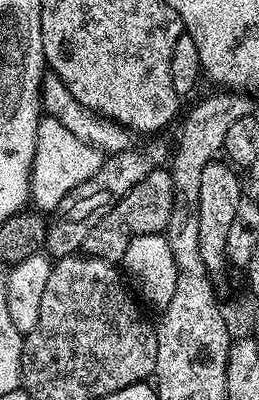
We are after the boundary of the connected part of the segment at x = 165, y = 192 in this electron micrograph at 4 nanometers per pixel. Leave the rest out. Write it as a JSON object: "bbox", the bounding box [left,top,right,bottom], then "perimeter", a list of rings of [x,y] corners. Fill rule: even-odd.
{"bbox":[84,167,172,263],"perimeter":[[[165,167],[151,171],[151,175],[139,179],[139,183],[135,183],[135,187],[131,187],[131,191],[127,191],[127,195],[120,197],[108,211],[102,212],[84,230],[84,252],[88,256],[98,257],[104,261],[120,263],[127,251],[127,243],[131,243],[131,239],[135,239],[139,235],[147,235],[148,233],[164,234],[167,227],[167,219],[171,217],[172,206],[172,172]]]}

